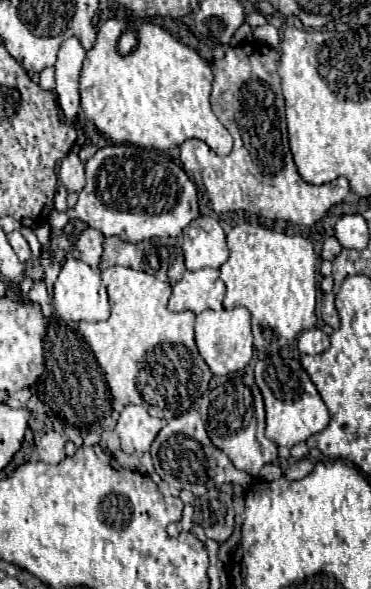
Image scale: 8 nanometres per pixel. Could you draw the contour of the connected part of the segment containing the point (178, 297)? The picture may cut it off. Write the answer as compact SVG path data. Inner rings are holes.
M203 268L197 272L185 272L183 278L173 286L173 296L169 300L171 312L191 310L201 314L203 310L223 310L225 284L219 278L219 270Z

